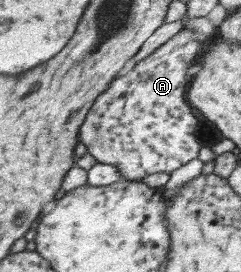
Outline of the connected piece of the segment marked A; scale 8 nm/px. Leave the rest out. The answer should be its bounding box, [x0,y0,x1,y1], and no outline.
[79,27,206,182]

